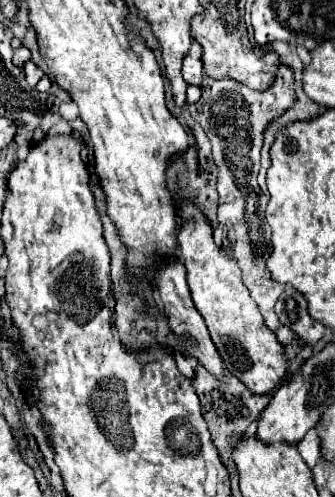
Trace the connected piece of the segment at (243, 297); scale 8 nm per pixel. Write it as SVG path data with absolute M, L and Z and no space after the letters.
M186 200L180 204L180 216L182 224L178 226L178 244L180 256L184 258L182 262L188 272L192 300L206 320L208 332L224 360L224 366L228 368L228 372L238 376L252 392L270 394L280 384L280 380L286 378L288 368L284 350L276 340L276 334L264 324L258 304L248 294L234 254L214 242L208 216L198 210L194 200Z

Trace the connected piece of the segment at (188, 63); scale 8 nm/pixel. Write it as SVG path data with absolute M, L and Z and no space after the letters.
M192 42L190 52L184 58L184 66L182 66L182 76L188 84L192 86L202 86L202 60L200 60L200 44Z

